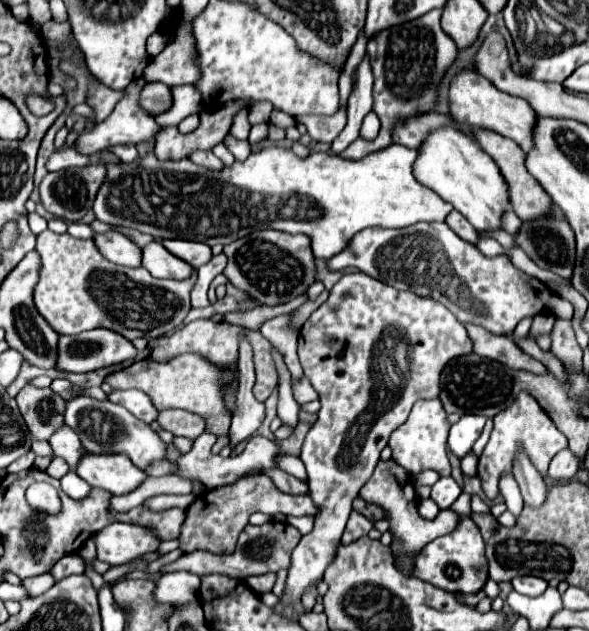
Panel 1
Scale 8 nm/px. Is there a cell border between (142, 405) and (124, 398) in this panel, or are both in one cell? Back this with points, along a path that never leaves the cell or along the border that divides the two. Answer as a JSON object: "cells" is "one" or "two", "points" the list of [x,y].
{"cells":"one","points":[[135,398]]}

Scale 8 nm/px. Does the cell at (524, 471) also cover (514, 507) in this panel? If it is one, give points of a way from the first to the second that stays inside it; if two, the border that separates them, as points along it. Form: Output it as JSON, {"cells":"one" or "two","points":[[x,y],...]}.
{"cells":"two","points":[[512,474],[512,476],[515,476],[515,479],[519,484],[519,489],[524,499],[524,506]]}

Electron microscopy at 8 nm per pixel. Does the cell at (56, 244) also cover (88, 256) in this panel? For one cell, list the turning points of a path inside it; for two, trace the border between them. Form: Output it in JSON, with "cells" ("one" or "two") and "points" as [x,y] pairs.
{"cells":"one","points":[[72,256]]}

